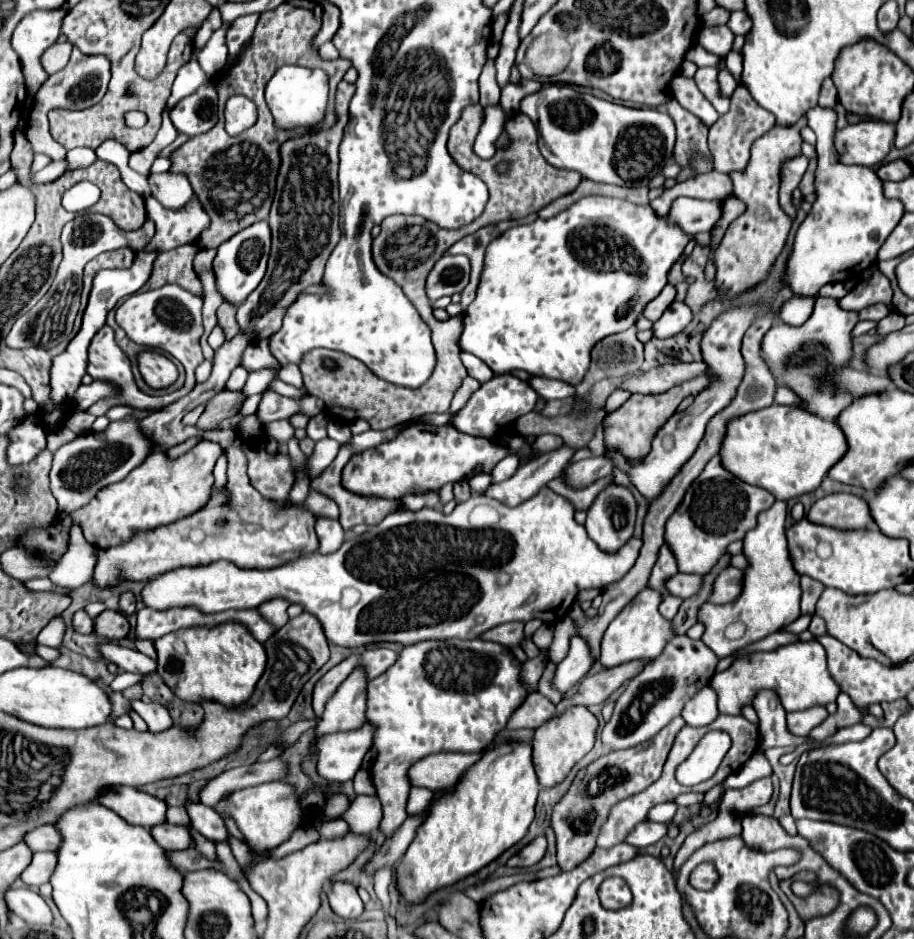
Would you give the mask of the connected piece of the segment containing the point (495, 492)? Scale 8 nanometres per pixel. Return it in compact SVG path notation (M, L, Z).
M562 445L556 451L544 453L544 457L538 457L528 465L522 465L510 479L490 485L486 489L486 495L498 499L508 507L516 507L526 499L534 497L552 477L556 477L556 473L562 473L572 455L574 449L568 449L566 445Z

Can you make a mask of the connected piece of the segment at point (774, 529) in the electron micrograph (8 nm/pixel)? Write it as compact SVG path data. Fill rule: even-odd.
M776 501L770 509L762 511L758 517L758 525L744 537L744 555L750 561L750 567L744 575L744 589L742 597L736 599L732 605L712 605L706 603L700 609L698 621L704 623L706 631L702 635L702 641L706 647L710 647L716 657L724 659L734 655L736 651L784 629L792 621L800 617L800 575L796 573L788 549L786 549L786 501ZM742 621L746 625L746 633L730 641L726 639L724 631L730 623Z

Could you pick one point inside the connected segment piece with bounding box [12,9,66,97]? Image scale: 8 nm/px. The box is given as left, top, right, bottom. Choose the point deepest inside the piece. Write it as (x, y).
(41, 29)

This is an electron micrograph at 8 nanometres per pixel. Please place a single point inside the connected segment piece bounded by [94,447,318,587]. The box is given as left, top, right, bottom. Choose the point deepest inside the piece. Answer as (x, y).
(239, 525)

